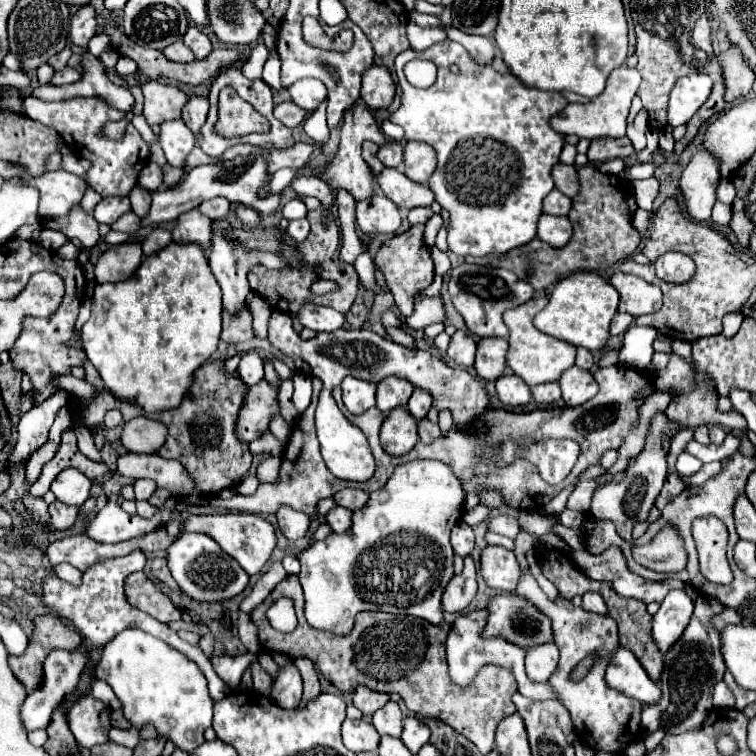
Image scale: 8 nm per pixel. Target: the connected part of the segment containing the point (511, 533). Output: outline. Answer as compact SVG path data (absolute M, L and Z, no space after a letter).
M496 516L496 518L490 518L490 532L516 538L520 532L520 526L518 526L518 520L512 516Z

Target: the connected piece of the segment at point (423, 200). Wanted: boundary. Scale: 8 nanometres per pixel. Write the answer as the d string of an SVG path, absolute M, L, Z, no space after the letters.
M384 168L376 178L380 190L384 196L388 196L398 208L418 208L418 206L430 206L434 202L434 194L428 186L416 184L408 180L400 170Z

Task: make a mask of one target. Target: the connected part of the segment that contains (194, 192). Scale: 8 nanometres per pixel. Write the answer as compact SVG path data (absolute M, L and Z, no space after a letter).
M256 146L260 150L260 154L250 154L246 158L234 158L234 160L226 160L220 166L218 164L208 164L208 166L196 166L190 170L190 174L176 186L170 190L154 190L150 192L152 196L152 208L150 214L142 220L142 226L148 226L152 222L170 222L176 220L180 214L200 206L204 200L222 196L228 198L234 204L246 204L246 206L254 206L258 210L260 198L258 198L258 190L266 184L270 172L268 172L268 162L266 162L266 154L274 152L274 146Z

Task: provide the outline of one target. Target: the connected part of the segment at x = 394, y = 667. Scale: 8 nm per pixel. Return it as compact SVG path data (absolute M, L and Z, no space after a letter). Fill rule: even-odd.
M286 576L270 596L250 614L258 626L258 636L262 648L270 652L290 654L294 658L308 656L340 692L356 690L358 686L368 686L376 692L400 694L406 708L414 714L436 718L458 730L462 736L470 738L482 754L494 750L494 732L502 718L514 714L512 694L516 692L514 674L502 666L484 666L468 690L454 686L446 670L444 644L450 632L450 622L434 626L420 618L386 614L386 612L360 612L350 636L338 638L336 634L326 634L320 630L310 630L304 612L304 596L298 576ZM282 596L290 596L298 610L298 628L290 634L276 632L266 618L270 604Z

